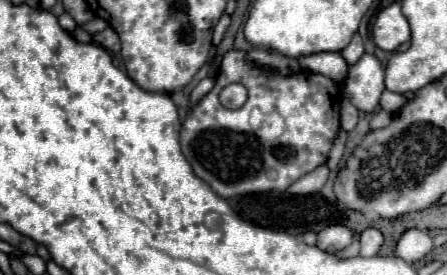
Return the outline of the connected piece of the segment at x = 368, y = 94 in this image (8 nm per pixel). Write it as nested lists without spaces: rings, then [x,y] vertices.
[[[363,54],[353,66],[345,80],[343,96],[363,112],[373,112],[379,106],[383,84],[383,66],[375,54]]]

